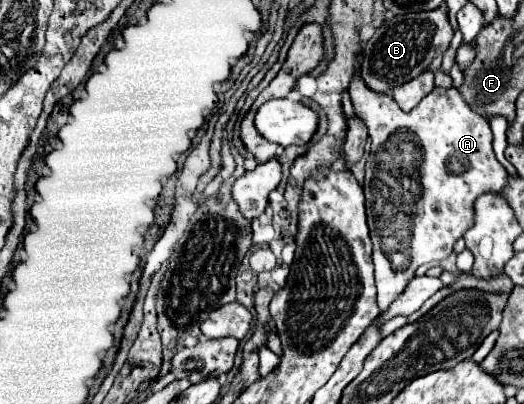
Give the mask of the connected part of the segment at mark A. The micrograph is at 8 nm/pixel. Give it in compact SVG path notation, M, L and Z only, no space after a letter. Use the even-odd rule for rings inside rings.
M355 69L349 95L355 115L367 125L371 137L363 191L381 317L405 291L417 267L453 253L455 241L473 227L475 199L483 193L501 193L508 173L494 153L489 123L467 105L457 89L433 89L417 109L403 113L393 97L365 89ZM405 131L417 137L421 151L413 179L405 179Z

